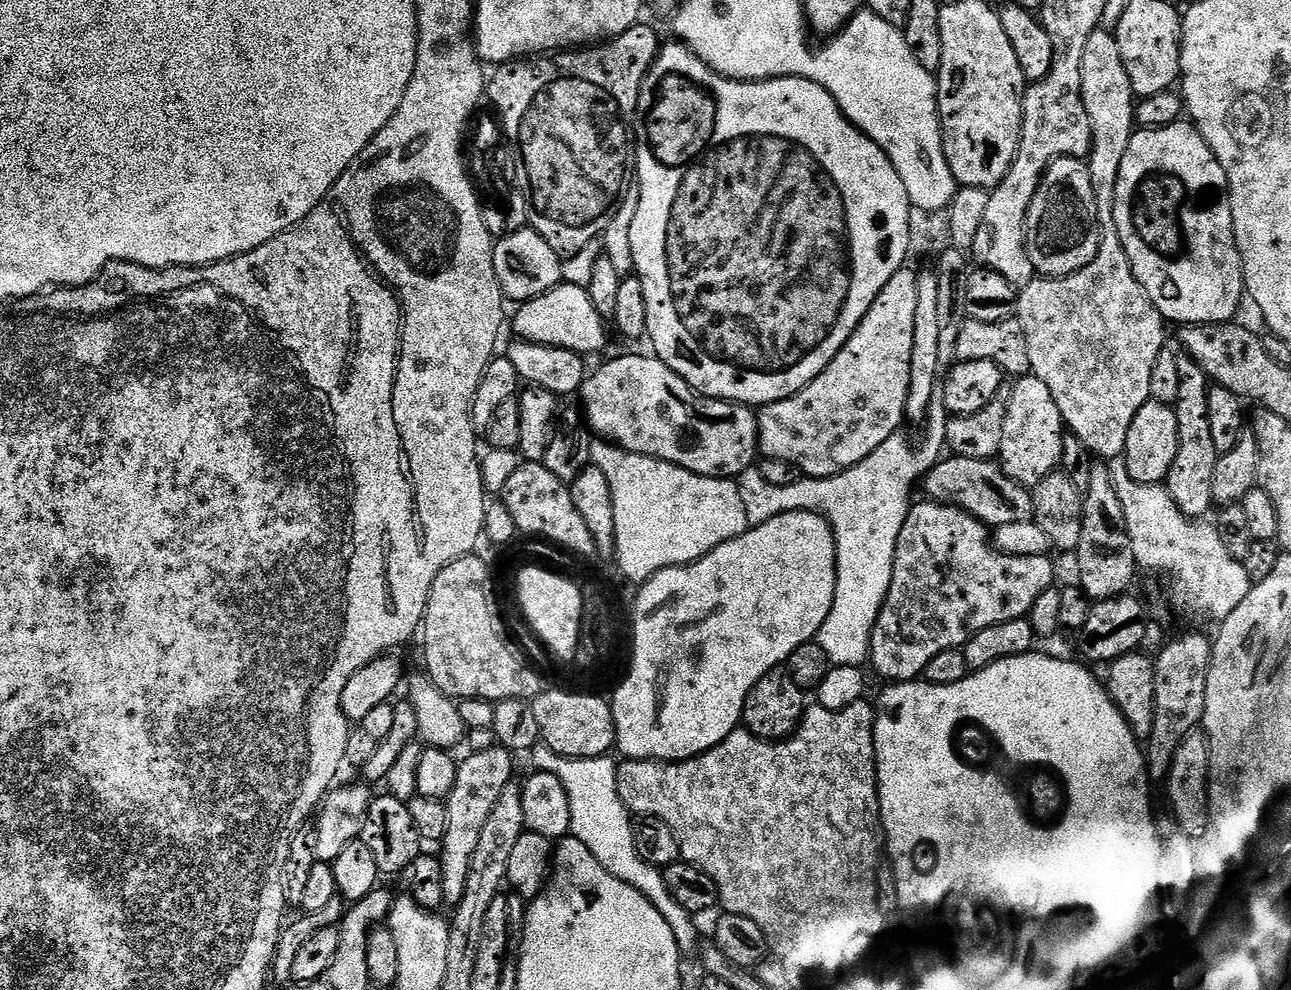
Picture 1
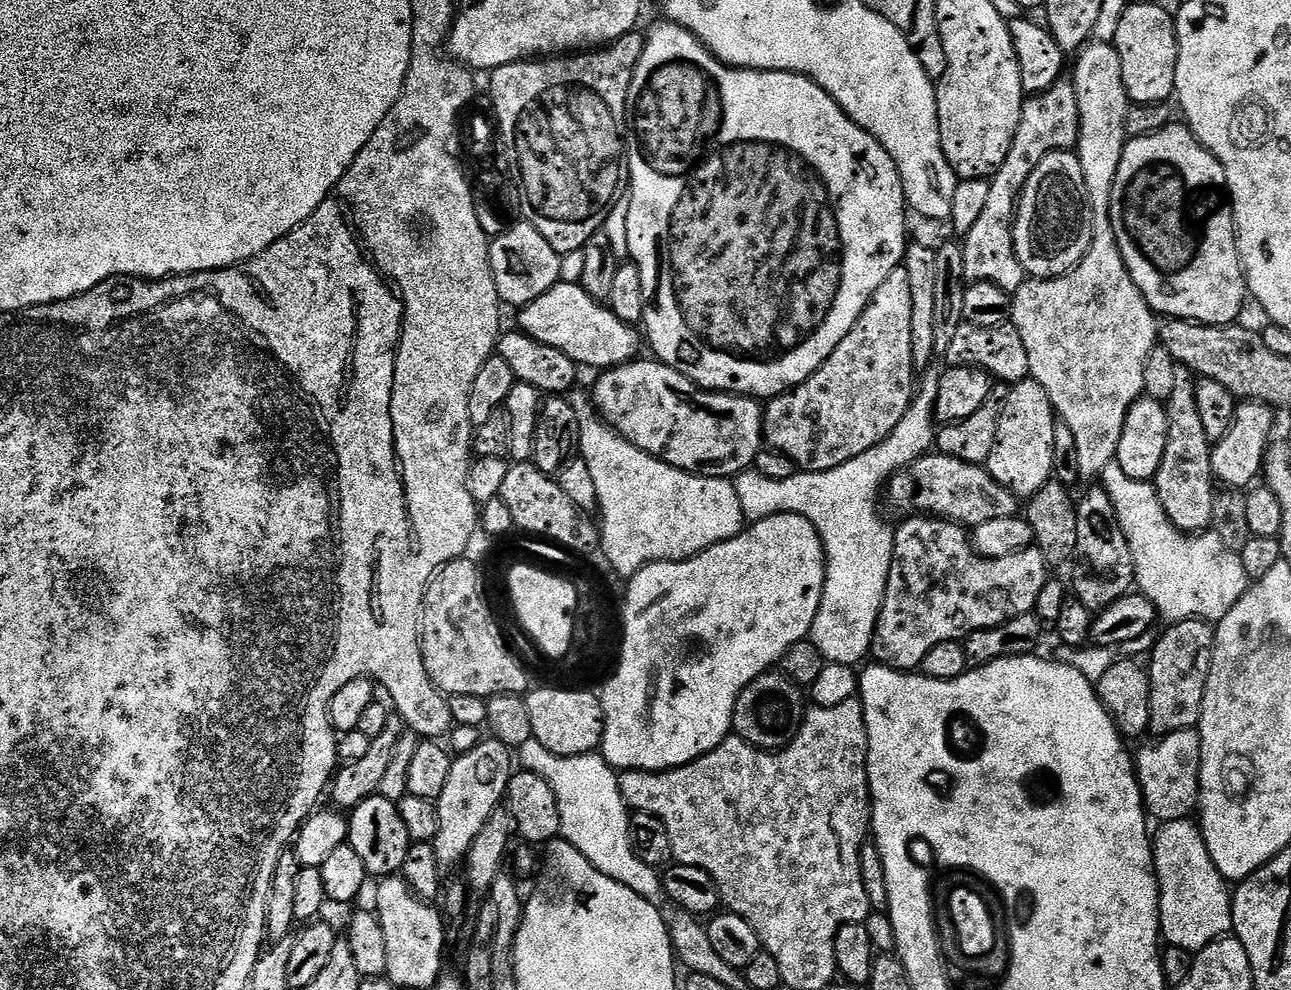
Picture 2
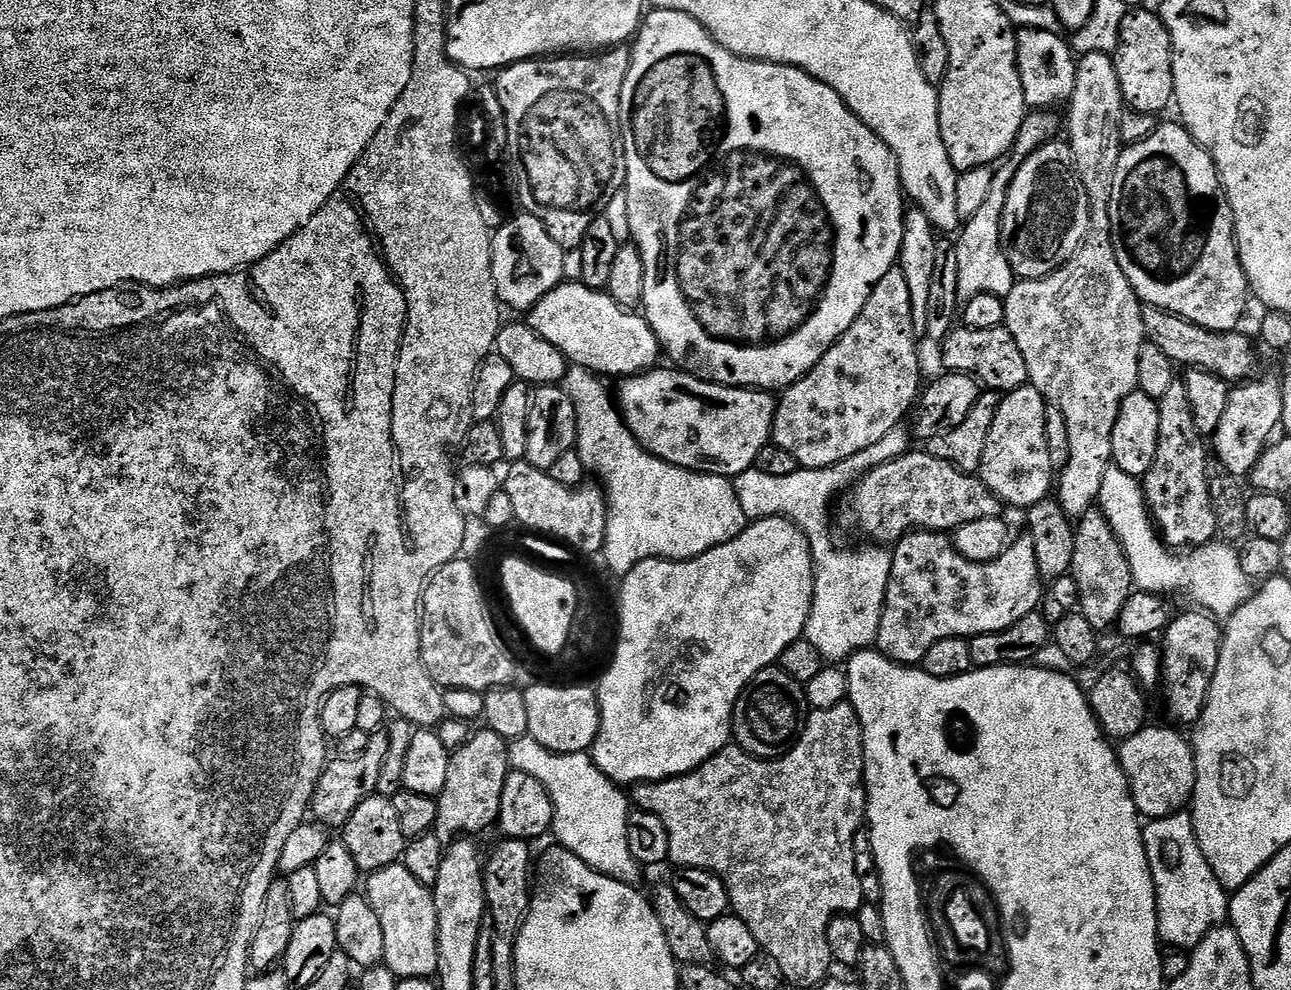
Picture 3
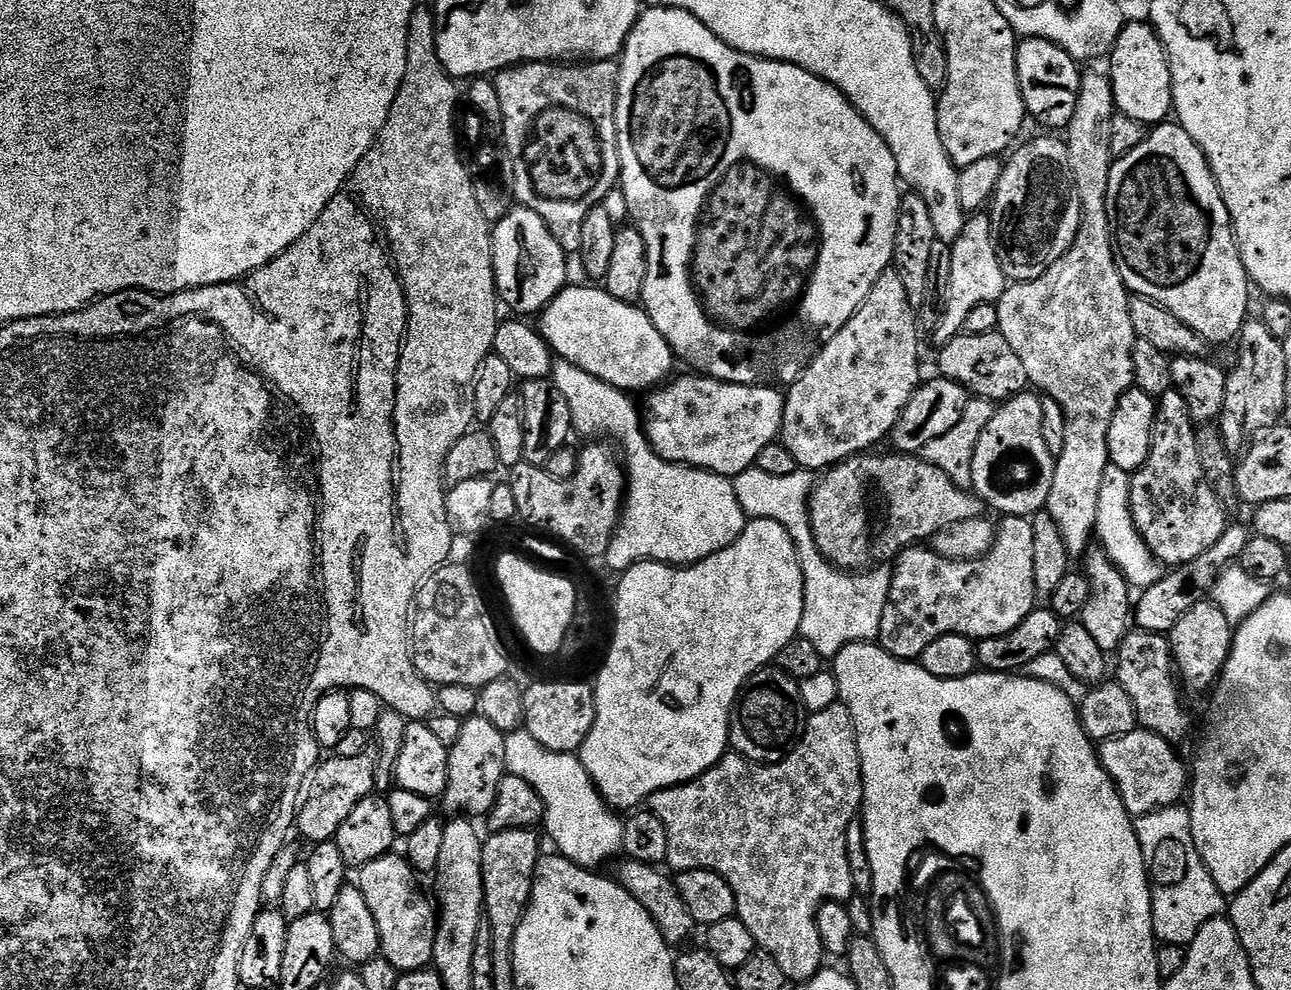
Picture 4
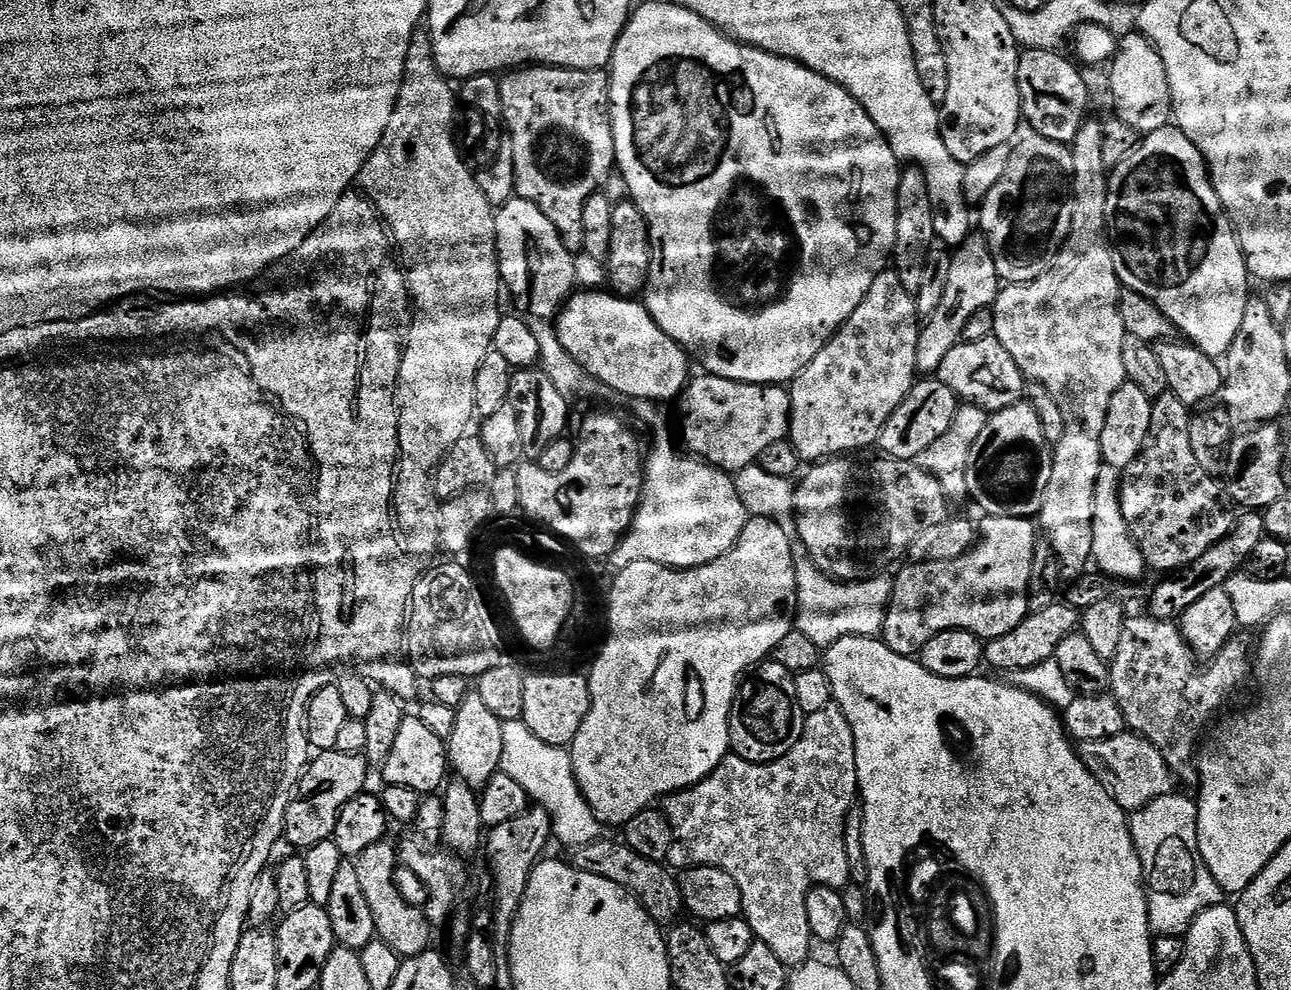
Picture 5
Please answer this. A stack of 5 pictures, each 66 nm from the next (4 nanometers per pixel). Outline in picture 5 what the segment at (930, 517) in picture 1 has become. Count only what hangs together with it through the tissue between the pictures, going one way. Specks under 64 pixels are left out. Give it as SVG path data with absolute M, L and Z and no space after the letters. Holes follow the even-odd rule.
M984 516L981 521L976 545L962 558L950 562L908 562L900 573L895 573L882 639L896 656L919 657L922 646L934 634L943 632L969 632L984 642L1002 638L1002 634L1010 634L1028 617L1028 583L1038 543L1037 525L1029 518Z

